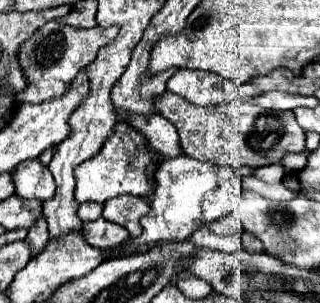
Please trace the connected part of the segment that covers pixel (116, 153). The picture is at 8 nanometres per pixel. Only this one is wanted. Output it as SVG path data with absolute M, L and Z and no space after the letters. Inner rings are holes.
M116 124L114 126L114 134L104 142L102 150L82 162L76 170L74 170L74 178L76 178L76 202L98 202L104 204L116 196L122 194L132 194L132 196L152 196L154 192L154 184L148 182L146 176L146 168L152 160L160 158L160 154L156 154L146 138L136 132L134 128L130 128L128 124Z

